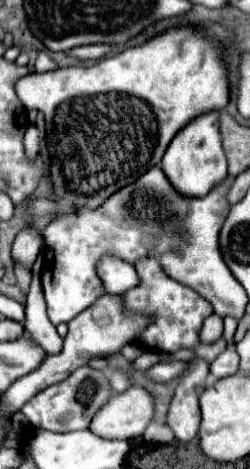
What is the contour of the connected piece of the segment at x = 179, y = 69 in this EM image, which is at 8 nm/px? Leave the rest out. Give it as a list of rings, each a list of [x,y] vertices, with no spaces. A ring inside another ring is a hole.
[[[218,24],[206,26],[202,30],[190,30],[190,28],[172,28],[164,34],[158,34],[154,38],[150,38],[148,42],[128,48],[112,58],[100,60],[98,64],[90,66],[90,68],[82,68],[82,66],[68,66],[68,68],[58,68],[58,70],[50,70],[50,72],[42,72],[42,74],[26,74],[16,82],[16,94],[18,100],[22,102],[22,106],[26,110],[40,110],[46,116],[46,146],[48,146],[48,156],[50,156],[50,180],[54,186],[54,194],[56,198],[60,198],[62,204],[68,206],[76,206],[76,208],[100,208],[114,192],[118,192],[120,188],[132,184],[136,178],[140,178],[144,172],[148,172],[150,168],[154,168],[156,164],[160,164],[170,140],[194,118],[206,114],[206,112],[214,112],[214,110],[224,110],[228,104],[228,80],[226,80],[226,68],[220,60],[218,54],[218,40],[230,40],[232,36],[220,28]]]

